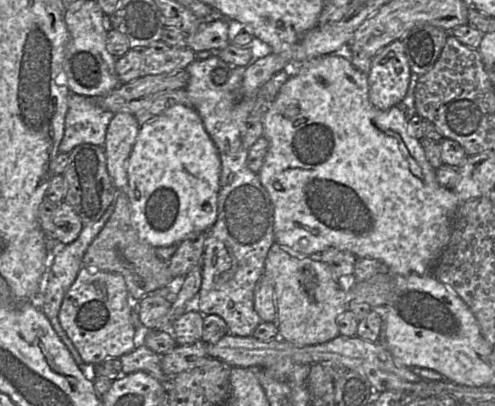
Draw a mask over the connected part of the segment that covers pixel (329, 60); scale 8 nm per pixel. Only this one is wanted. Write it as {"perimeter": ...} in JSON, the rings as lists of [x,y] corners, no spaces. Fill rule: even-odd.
{"perimeter":[[[340,53],[319,58],[319,63],[310,68],[294,68],[287,81],[281,86],[276,98],[265,113],[263,136],[268,140],[268,150],[258,177],[269,194],[273,204],[274,240],[287,253],[295,257],[308,257],[329,248],[346,250],[357,258],[371,258],[389,267],[392,276],[409,274],[433,274],[444,249],[449,243],[455,214],[461,204],[456,194],[442,187],[436,179],[436,169],[428,162],[420,140],[409,133],[409,123],[403,112],[396,106],[388,111],[380,111],[369,100],[368,75],[362,73]]]}

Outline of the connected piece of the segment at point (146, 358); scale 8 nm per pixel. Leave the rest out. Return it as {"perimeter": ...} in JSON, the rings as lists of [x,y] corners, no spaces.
{"perimeter":[[[146,345],[135,348],[132,352],[121,356],[122,374],[128,375],[143,371],[157,379],[160,383],[171,380],[161,367],[162,356],[149,349]]]}

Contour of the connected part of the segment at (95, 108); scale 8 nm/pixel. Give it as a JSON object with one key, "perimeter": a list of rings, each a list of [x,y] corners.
{"perimeter":[[[70,93],[68,98],[68,112],[65,117],[64,136],[59,145],[59,153],[70,153],[80,144],[93,144],[104,147],[106,131],[114,113],[101,107],[97,99],[101,97],[88,97]]]}

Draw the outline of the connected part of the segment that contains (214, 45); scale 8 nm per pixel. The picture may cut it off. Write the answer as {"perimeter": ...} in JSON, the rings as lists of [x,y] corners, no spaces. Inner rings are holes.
{"perimeter":[[[227,19],[202,20],[200,28],[186,35],[186,46],[195,53],[218,52],[229,43],[229,21]]]}

